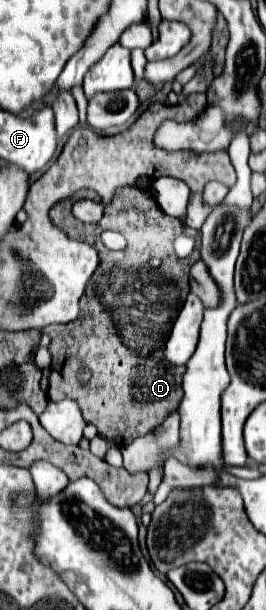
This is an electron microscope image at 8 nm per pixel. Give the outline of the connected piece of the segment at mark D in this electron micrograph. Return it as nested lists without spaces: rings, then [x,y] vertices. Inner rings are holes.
[[[139,187],[117,189],[111,203],[105,205],[103,219],[97,225],[85,225],[73,217],[71,205],[81,197],[101,201],[95,191],[77,191],[73,197],[61,199],[59,205],[51,209],[51,221],[69,237],[93,245],[101,261],[79,301],[79,317],[71,323],[51,325],[41,331],[51,337],[51,381],[57,381],[49,385],[47,397],[51,401],[67,397],[75,399],[83,411],[85,421],[97,427],[99,437],[113,441],[117,447],[125,447],[135,437],[143,437],[153,427],[161,425],[165,417],[181,403],[181,377],[185,367],[177,371],[177,367],[169,365],[163,357],[163,347],[169,339],[169,331],[179,315],[183,299],[189,293],[189,285],[175,283],[187,283],[185,271],[189,271],[191,265],[199,259],[199,253],[193,251],[191,257],[181,261],[175,257],[173,239],[177,235],[193,235],[197,241],[195,249],[199,249],[201,233],[155,209],[155,201],[149,199]],[[105,229],[123,233],[127,247],[123,251],[105,249],[99,239],[101,231]],[[151,257],[161,259],[159,269],[149,267],[147,261]],[[83,365],[89,365],[93,375],[87,385],[77,383],[75,377],[77,369]]]

